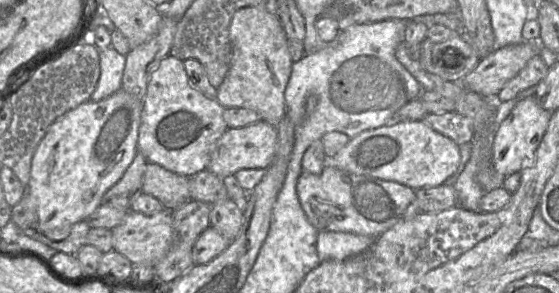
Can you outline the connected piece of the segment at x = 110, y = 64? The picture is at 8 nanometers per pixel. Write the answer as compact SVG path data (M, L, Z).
M112 47L99 51L100 77L90 100L101 101L121 89L126 56Z

